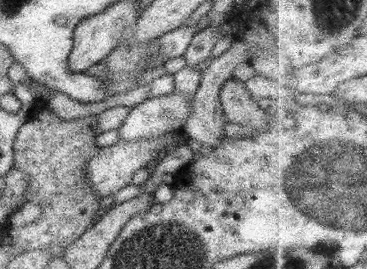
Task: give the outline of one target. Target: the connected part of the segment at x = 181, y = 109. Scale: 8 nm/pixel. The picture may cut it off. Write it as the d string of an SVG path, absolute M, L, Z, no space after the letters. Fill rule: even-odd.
M175 90L168 96L145 99L118 129L119 142L150 140L181 129L191 113L192 98Z

